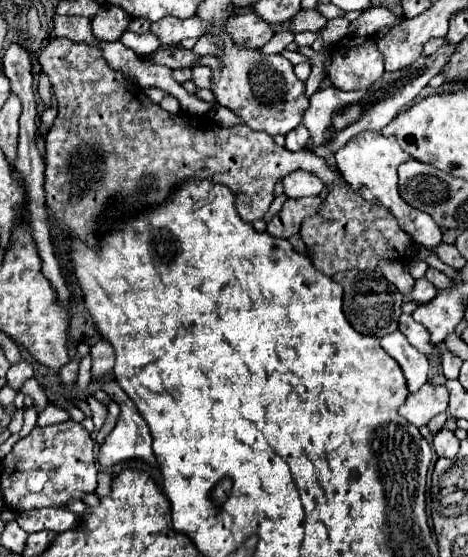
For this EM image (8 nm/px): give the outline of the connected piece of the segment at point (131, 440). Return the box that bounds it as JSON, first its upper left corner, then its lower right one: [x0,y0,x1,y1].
[98,380,158,468]

